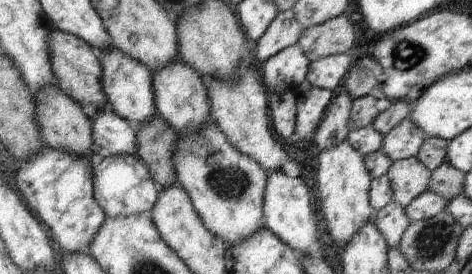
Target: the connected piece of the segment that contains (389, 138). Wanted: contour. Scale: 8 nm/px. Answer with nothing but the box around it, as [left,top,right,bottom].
[381,119,429,161]

